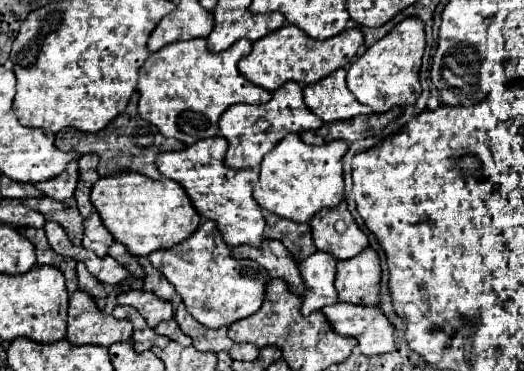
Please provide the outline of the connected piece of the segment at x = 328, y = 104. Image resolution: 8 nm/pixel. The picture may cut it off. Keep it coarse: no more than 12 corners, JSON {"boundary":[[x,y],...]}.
{"boundary":[[341,68],[303,88],[323,122],[373,114],[351,94]]}

